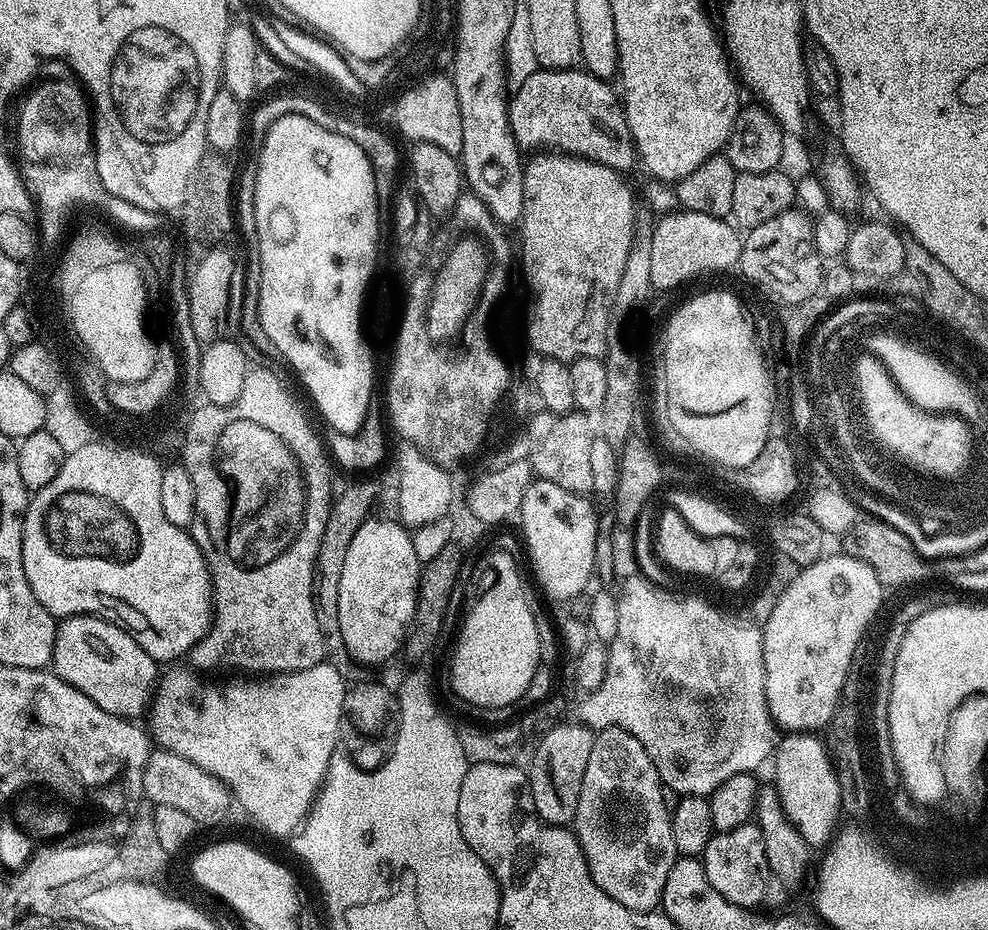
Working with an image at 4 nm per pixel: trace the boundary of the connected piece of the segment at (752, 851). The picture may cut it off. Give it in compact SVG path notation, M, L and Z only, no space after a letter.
M755 822L743 824L734 830L713 834L709 838L702 859L704 873L710 886L714 886L714 890L718 890L718 894L722 894L726 902L734 902L734 906L745 910L755 909L755 904L763 902L764 895L768 892L770 873L762 830Z

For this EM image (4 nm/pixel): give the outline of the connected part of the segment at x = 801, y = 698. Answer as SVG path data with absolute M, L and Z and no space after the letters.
M825 555L797 571L763 628L764 693L772 719L781 729L815 733L814 725L828 718L852 645L878 600L879 589L872 572L854 560L831 560Z

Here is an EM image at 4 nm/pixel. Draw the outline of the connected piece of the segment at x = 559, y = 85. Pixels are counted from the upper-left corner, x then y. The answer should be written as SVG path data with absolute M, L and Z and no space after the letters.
M537 70L534 74L530 74L530 78L526 78L526 82L522 82L522 86L518 91L511 93L508 101L508 125L512 127L512 137L516 139L517 145L521 149L538 148L534 150L551 150L556 154L567 154L569 156L578 156L581 160L593 160L596 164L601 164L607 168L613 168L614 171L621 174L628 174L632 167L637 167L638 153L636 144L632 140L630 134L630 126L626 122L626 114L621 97L618 95L617 89L613 87L609 81L599 80L587 70Z

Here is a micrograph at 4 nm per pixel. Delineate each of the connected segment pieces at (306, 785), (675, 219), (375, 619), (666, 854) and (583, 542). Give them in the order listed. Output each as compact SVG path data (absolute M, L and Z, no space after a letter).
M330 662L310 666L306 670L297 672L282 672L279 674L268 674L263 678L244 678L241 684L203 684L199 680L201 677L195 671L188 672L168 672L163 673L159 681L158 689L154 694L154 701L150 708L150 717L152 716L152 728L150 727L150 736L153 741L156 740L161 749L166 752L173 752L190 762L194 766L202 766L212 776L217 776L220 781L227 784L229 792L232 793L235 803L241 804L248 811L248 816L260 828L265 828L272 836L291 837L308 819L313 805L316 803L319 790L328 774L330 758L338 750L339 741L339 719L342 718L343 702L346 693L346 678Z
M673 210L657 220L660 221L657 222L649 243L653 289L676 288L702 272L720 272L723 268L732 270L738 264L742 236L727 219Z
M376 519L364 521L358 534L354 534L354 542L350 542L350 550L346 550L346 562L342 562L342 582L338 582L338 626L342 630L342 642L353 661L361 665L363 660L373 660L378 666L401 651L405 637L400 635L400 631L405 627L405 620L414 612L412 593L417 585L414 542L409 529L395 519Z
M601 728L595 733L594 750L590 750L590 759L586 761L586 775L582 778L582 794L578 794L578 810L574 821L576 839L579 840L586 862L594 882L614 902L622 902L635 912L655 912L664 899L666 877L670 875L670 866L678 859L672 829L672 813L666 810L662 802L662 784L660 775L650 762L650 754L630 734L621 728Z
M533 479L522 498L518 513L524 544L536 571L536 580L552 600L567 602L585 591L596 568L596 512L587 495L580 495L555 485Z

